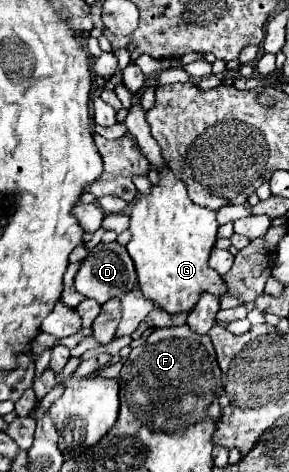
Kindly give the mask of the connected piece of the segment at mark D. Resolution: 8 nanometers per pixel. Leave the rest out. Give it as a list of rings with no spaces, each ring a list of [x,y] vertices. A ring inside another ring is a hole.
[[[100,242],[94,250],[90,250],[90,254],[82,260],[80,270],[76,272],[74,278],[74,288],[86,298],[94,298],[98,304],[104,304],[106,300],[128,292],[130,288],[134,288],[134,284],[136,284],[134,262],[128,256],[126,248],[120,246],[118,242],[110,242],[110,244]]]

